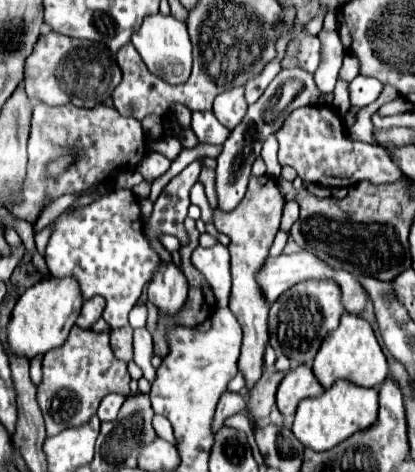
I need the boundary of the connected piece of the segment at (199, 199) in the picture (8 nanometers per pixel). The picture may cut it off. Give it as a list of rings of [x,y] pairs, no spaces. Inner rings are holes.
[[[200,180],[194,182],[194,186],[192,186],[192,190],[190,190],[190,198],[192,198],[192,204],[200,206],[200,210],[202,210],[202,220],[208,222],[210,216],[212,216],[212,210],[210,210],[210,206],[208,206],[208,200],[206,200],[206,194],[204,194],[204,186],[202,186]]]

